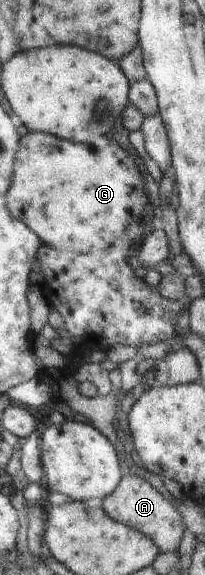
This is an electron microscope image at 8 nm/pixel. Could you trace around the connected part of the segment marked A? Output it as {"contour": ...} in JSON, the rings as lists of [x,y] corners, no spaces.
{"contour":[[[127,474],[118,486],[118,490],[103,501],[103,507],[117,521],[140,530],[140,532],[146,532],[152,540],[156,540],[161,545],[162,552],[176,552],[186,536],[187,524],[183,514],[178,512],[174,503],[166,498],[150,480],[144,480],[138,474]]]}

